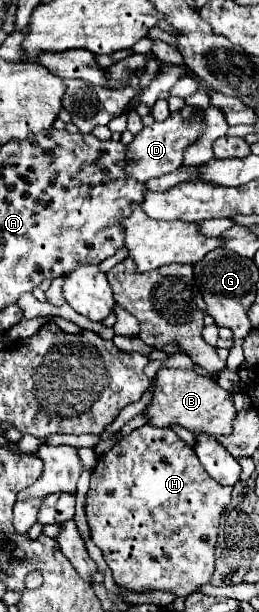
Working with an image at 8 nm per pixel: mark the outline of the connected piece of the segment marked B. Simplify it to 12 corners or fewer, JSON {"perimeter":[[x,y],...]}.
{"perimeter":[[160,369],[150,425],[232,433],[234,397],[192,369]]}

